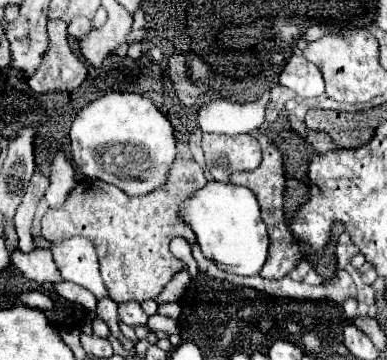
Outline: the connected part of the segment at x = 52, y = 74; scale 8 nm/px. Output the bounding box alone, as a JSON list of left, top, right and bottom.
[27,19,89,93]

